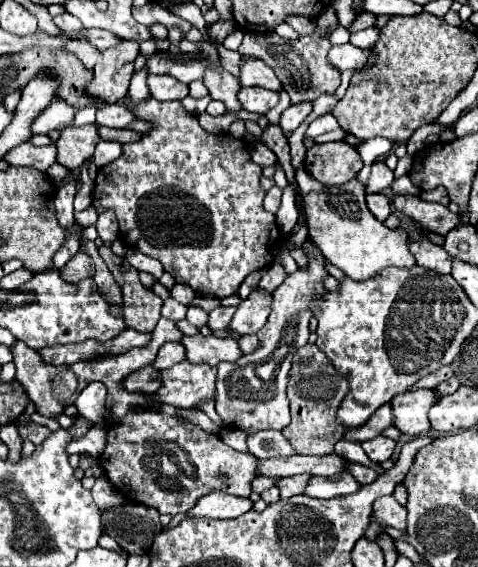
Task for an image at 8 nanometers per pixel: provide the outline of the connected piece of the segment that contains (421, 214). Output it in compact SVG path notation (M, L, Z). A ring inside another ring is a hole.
M395 195L393 205L395 209L409 215L413 221L419 221L429 231L439 233L439 235L447 235L451 229L455 229L461 223L459 213L453 213L449 211L449 207L439 205L439 203L427 203L421 197Z

